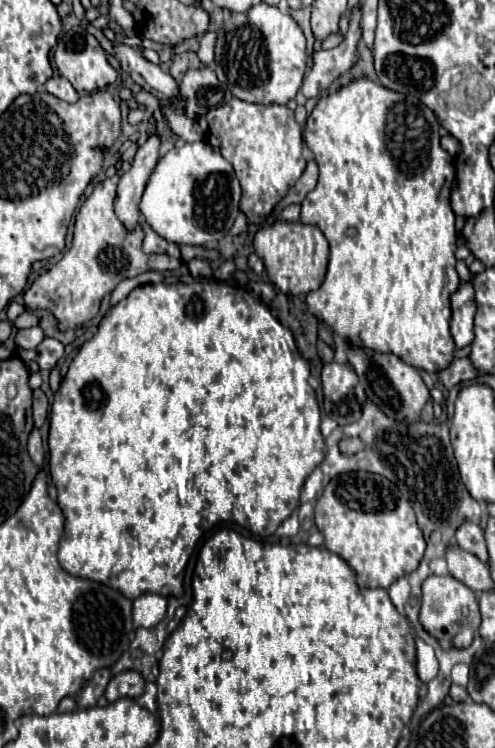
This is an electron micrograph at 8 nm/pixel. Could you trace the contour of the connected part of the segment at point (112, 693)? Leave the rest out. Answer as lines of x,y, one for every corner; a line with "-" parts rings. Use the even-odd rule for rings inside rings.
123,671
115,675
105,691
107,701
117,701
117,697
131,697
137,699
143,693
143,677
137,671

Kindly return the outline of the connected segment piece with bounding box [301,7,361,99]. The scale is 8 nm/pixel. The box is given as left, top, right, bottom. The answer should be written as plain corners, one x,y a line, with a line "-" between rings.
355,7
351,11
351,21
349,21
349,31
345,41
329,51
319,51
313,55
313,69
311,73
305,77
301,93
309,99
309,97
317,97
321,89
327,89
331,85
331,81
335,81
341,73
345,73
357,59
357,41
361,37
361,27
359,27
359,19
361,13

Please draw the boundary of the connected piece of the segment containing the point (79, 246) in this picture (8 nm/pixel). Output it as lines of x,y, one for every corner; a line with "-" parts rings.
123,163
113,177
101,181
93,193
83,201
75,215
75,237
71,249
63,259
51,267
45,275
37,277
31,289
23,295
25,305
31,309
47,309
59,321
59,327
73,329
91,321
99,313
101,299
111,293
123,279
135,277
143,271
175,271
181,269
181,261
175,261
169,255
147,255
143,253
143,231
127,233
125,227
117,221
114,200
119,177
129,169
129,163

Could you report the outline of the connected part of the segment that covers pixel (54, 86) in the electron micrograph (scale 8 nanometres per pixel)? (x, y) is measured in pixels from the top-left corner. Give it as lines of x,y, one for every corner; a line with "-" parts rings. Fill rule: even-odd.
51,77
51,79
45,83
45,89
47,89
51,95
55,95
55,97
59,97
61,101
67,101
67,103
75,103
75,101
79,99
77,91
73,89
73,85
71,85
65,77

